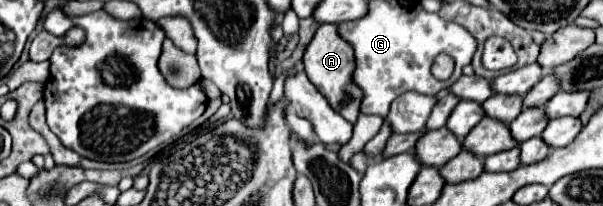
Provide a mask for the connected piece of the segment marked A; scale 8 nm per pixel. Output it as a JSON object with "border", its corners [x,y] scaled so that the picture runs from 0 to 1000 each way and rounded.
{"border":[[[534,117],[524,146],[517,204],[511,214],[511,233],[504,252],[504,330],[507,330],[511,388],[534,447],[534,466],[544,485],[544,505],[567,573],[574,573],[580,602],[587,602],[597,563],[597,495],[604,476],[604,447],[597,437],[597,417],[584,379],[587,330],[590,330],[587,233],[580,204],[574,204],[564,175],[561,117]]]}

